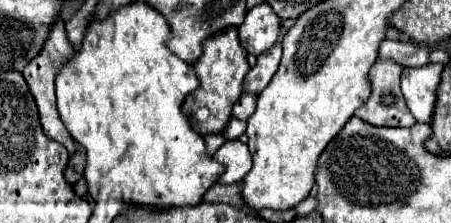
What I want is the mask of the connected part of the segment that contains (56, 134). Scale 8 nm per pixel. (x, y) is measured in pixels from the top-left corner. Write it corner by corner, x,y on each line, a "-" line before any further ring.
58,16
58,18
56,18
56,22
50,26
48,38
46,38
46,42
44,42
44,46
42,46
40,54
38,54
36,58
32,58
32,60
30,60
30,64
22,70
24,80
26,80
26,84
28,84
28,88
30,88
32,96
34,96
34,100
36,100
36,104
38,104
40,124
42,124
44,134
46,134
48,138
52,138
52,140
56,140
56,142
64,144
70,152
72,152
72,150
76,150
76,142
74,142
74,140
72,140
72,136
68,134
68,130
66,130
66,126
62,124
60,114
58,114
58,110
56,110
54,76
56,76
56,70
60,68
60,62
64,62
64,58
72,58
72,54
74,54
74,48
72,48
72,44
68,42
68,36
66,36
66,30
64,30
64,20

